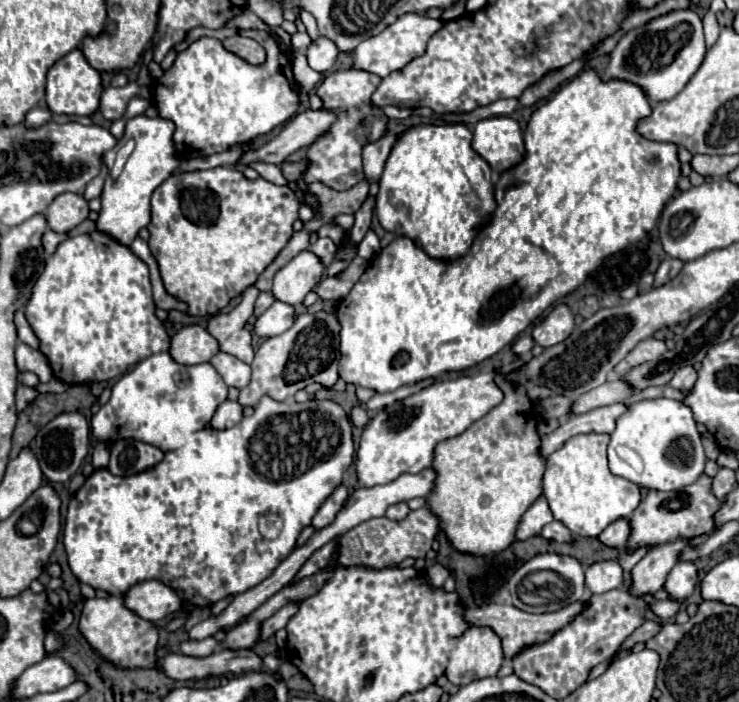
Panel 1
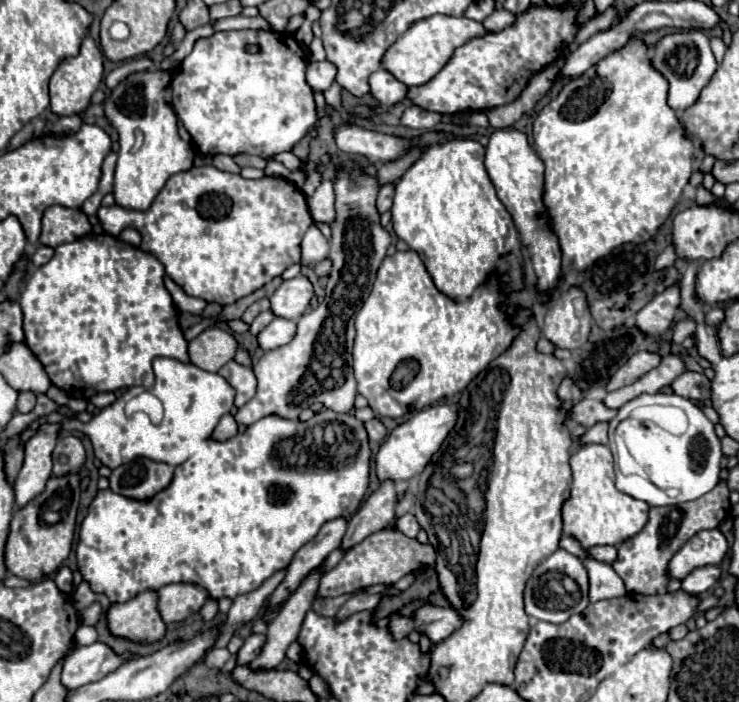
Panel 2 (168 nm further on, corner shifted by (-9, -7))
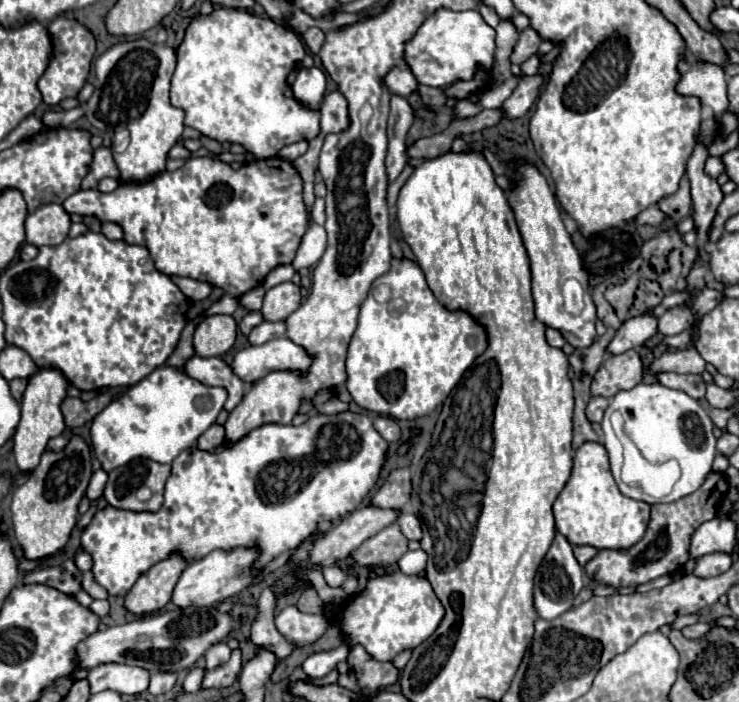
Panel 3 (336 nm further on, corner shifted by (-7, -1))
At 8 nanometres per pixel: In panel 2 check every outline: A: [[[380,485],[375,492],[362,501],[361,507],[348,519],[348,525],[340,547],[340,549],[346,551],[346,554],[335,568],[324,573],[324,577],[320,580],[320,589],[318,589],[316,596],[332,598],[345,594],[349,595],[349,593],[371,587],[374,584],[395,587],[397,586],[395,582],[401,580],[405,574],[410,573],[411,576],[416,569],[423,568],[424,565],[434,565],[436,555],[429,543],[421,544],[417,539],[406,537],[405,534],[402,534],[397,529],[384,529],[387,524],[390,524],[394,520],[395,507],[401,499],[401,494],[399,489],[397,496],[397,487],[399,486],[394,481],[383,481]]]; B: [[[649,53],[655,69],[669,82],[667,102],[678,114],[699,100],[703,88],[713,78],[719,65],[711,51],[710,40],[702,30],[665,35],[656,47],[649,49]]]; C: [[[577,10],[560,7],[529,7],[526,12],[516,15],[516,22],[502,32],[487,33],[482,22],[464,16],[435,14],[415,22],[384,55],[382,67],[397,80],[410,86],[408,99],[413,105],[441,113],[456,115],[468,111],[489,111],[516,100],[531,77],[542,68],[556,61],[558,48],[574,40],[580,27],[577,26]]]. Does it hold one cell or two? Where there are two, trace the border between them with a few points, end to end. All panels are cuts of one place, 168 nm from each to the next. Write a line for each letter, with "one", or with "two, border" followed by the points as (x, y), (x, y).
A: two, border (383, 529), (381, 528), (367, 535), (346, 551)
B: one
C: two, border (487, 33), (473, 37), (461, 45), (428, 81), (410, 87)

